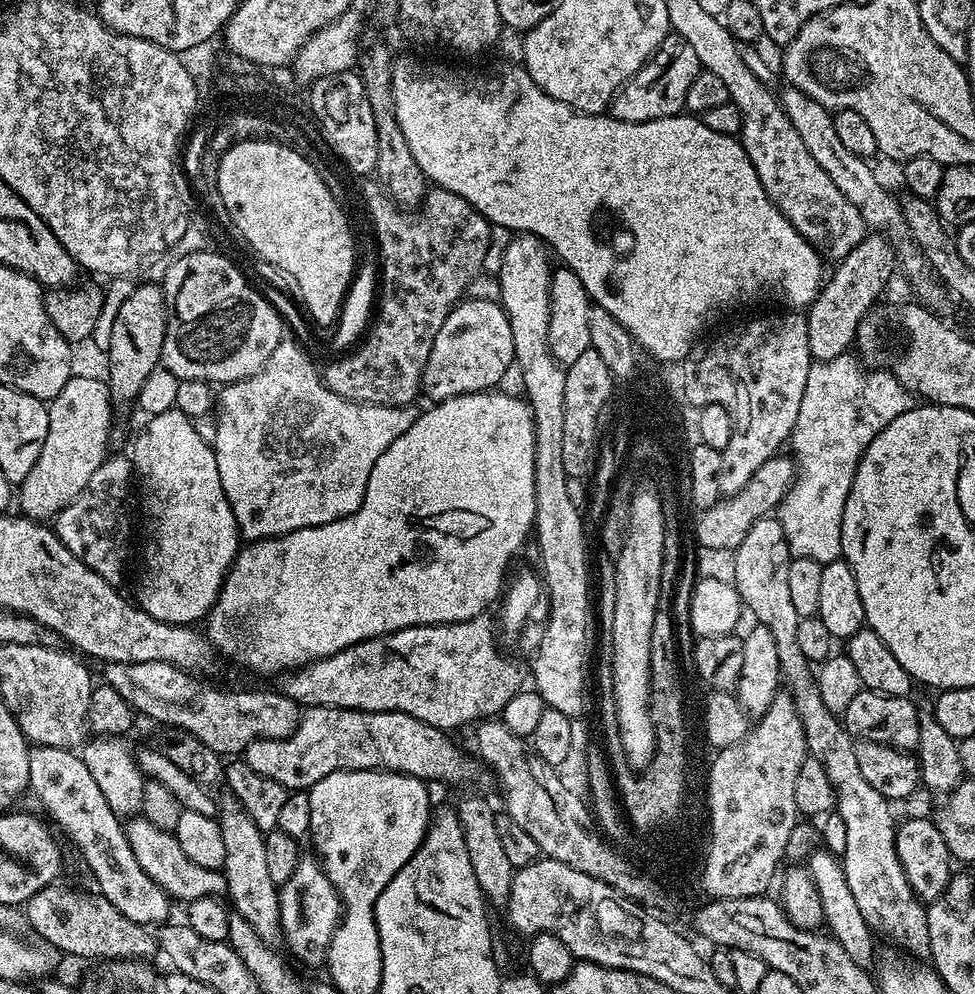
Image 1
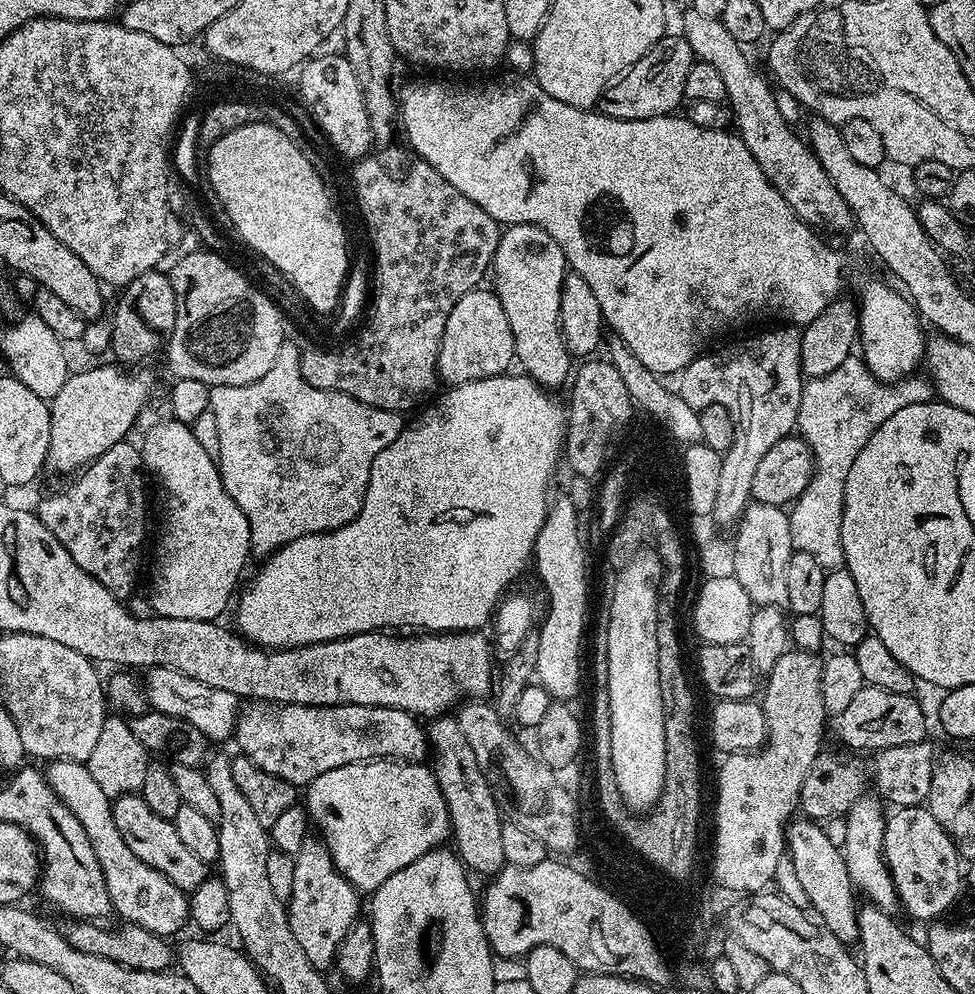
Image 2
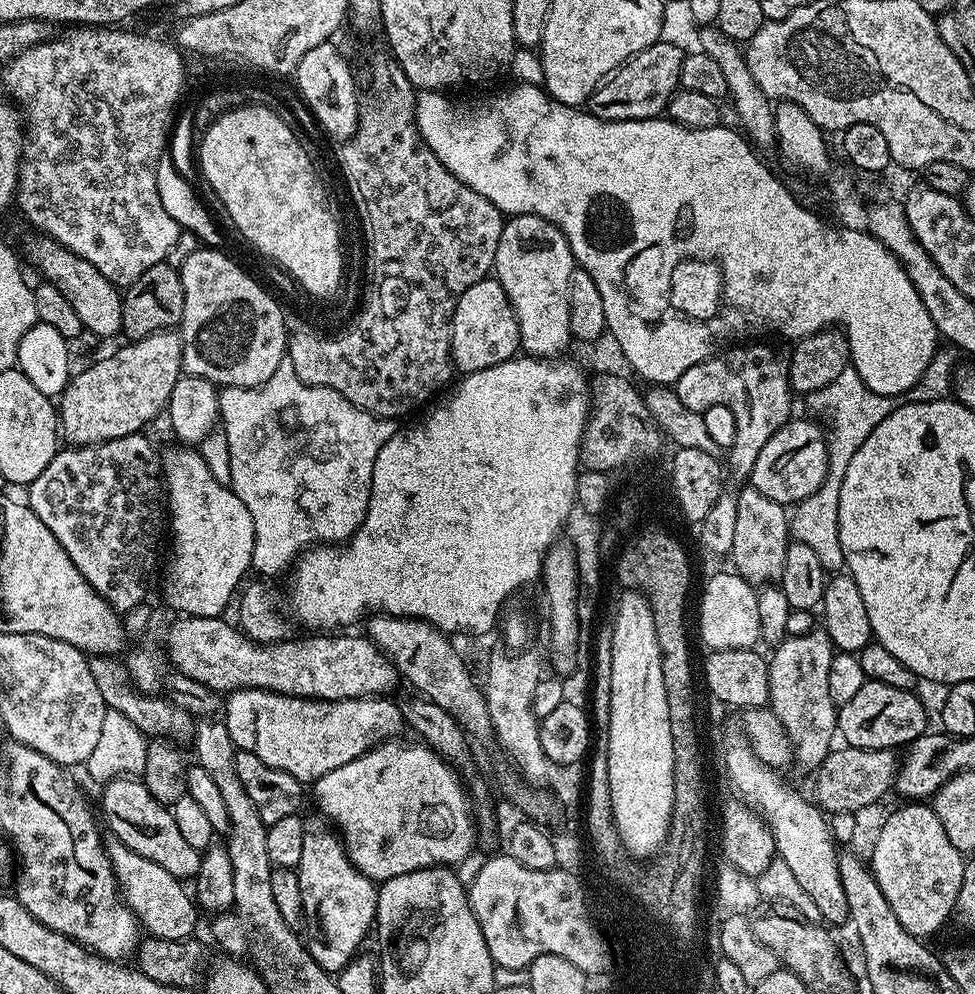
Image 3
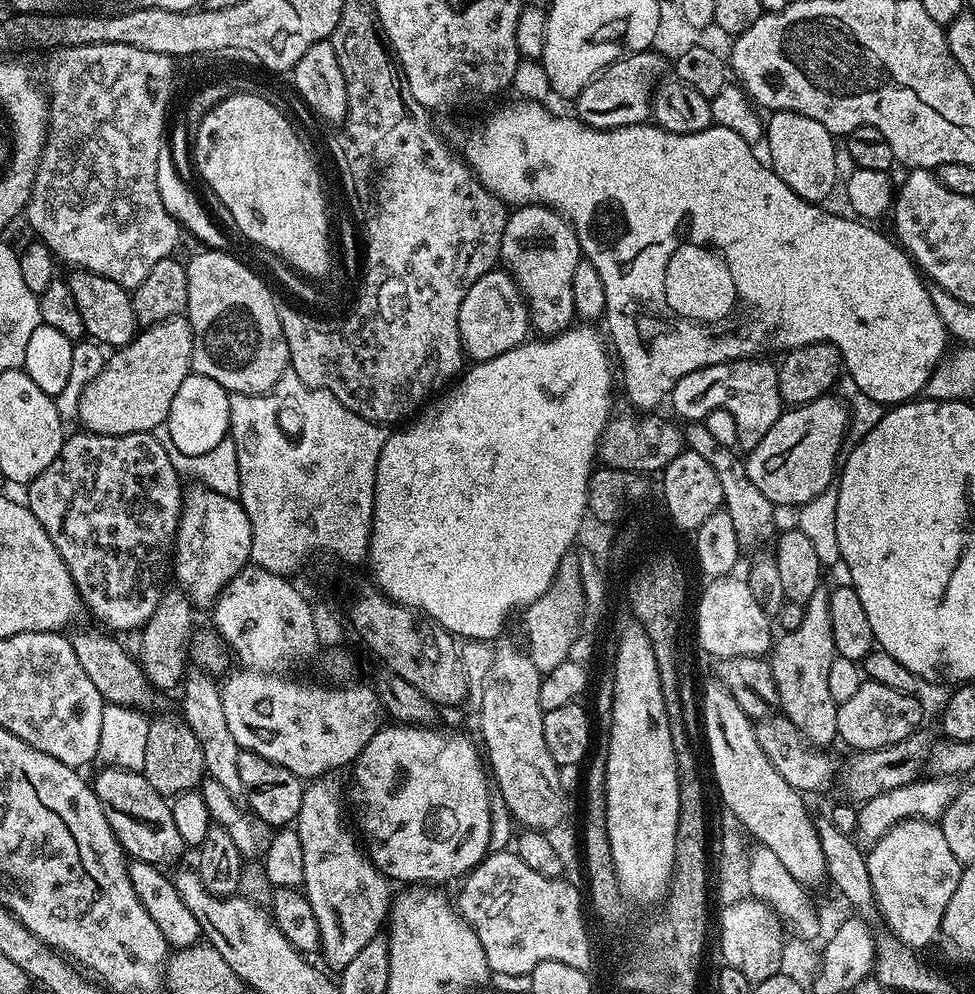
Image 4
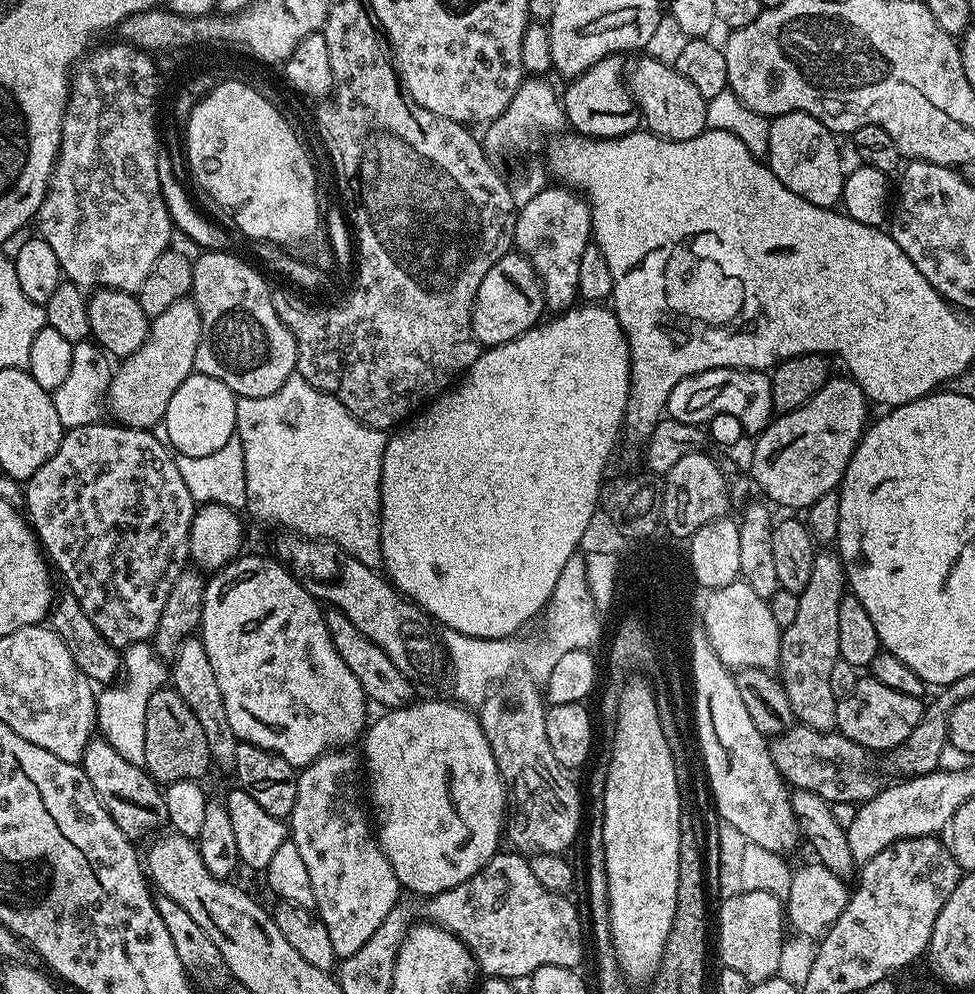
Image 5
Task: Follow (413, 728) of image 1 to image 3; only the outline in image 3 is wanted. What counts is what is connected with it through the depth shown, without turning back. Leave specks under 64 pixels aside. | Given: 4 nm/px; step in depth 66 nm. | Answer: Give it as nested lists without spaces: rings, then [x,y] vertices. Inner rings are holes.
[[[243,688],[227,697],[222,708],[222,719],[239,751],[258,754],[266,766],[286,770],[294,774],[301,784],[308,786],[322,778],[322,774],[330,774],[330,770],[338,770],[338,766],[346,766],[346,762],[354,762],[354,758],[366,754],[376,745],[401,735],[400,728],[405,727],[404,715],[400,713],[399,703],[391,704],[390,701],[375,696],[353,700],[303,700],[301,696],[283,696],[277,692]]]

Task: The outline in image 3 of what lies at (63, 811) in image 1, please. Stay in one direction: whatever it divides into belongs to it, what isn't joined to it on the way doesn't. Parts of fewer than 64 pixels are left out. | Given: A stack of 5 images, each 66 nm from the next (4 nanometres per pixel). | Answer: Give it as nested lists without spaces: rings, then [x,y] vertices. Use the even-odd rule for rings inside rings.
[[[112,838],[107,841],[108,857],[112,863],[112,869],[116,875],[116,884],[120,888],[120,899],[126,902],[126,906],[135,914],[136,919],[140,922],[140,927],[149,937],[158,939],[187,940],[193,935],[192,932],[196,928],[196,912],[197,905],[194,903],[193,897],[188,892],[185,885],[174,874],[170,874],[170,870],[162,870],[162,866],[158,866],[158,862],[150,862],[146,858],[142,858],[142,854],[134,854],[134,850],[130,850],[130,846],[126,846],[121,840]]]

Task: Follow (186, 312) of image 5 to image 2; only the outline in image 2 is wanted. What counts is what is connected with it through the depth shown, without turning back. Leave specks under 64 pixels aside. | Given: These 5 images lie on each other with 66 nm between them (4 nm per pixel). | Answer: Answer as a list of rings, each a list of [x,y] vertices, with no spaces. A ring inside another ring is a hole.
[[[115,363],[101,368],[73,371],[62,382],[62,390],[50,401],[50,450],[47,467],[56,472],[75,474],[96,460],[110,446],[121,443],[136,424],[140,411],[148,404],[152,376],[144,370],[128,370]]]

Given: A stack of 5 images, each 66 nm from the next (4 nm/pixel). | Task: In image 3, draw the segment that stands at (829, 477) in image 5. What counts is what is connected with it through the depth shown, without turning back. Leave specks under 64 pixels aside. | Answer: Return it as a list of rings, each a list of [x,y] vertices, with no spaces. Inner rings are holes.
[[[789,419],[787,424],[776,431],[774,438],[762,446],[762,454],[758,454],[758,462],[754,462],[750,477],[751,487],[766,494],[766,498],[785,506],[795,506],[810,498],[810,494],[817,492],[828,476],[828,441],[825,429],[815,419],[796,419]]]

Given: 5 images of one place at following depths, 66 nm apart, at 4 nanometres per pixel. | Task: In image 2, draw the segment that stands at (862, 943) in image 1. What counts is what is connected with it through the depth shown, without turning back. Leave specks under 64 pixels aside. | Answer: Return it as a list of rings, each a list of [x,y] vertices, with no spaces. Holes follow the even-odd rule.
[[[807,818],[799,819],[793,819],[786,829],[786,852],[793,858],[795,873],[802,882],[811,911],[818,917],[819,923],[830,930],[834,938],[851,945],[860,935],[856,917],[858,892],[853,888],[846,870],[844,853],[834,846],[834,842],[830,842],[827,831],[819,823]]]

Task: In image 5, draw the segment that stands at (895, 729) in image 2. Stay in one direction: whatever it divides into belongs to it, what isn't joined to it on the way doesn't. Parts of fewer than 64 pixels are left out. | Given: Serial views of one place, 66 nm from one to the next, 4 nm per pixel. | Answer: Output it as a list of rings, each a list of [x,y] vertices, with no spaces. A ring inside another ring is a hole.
[[[860,678],[850,694],[839,697],[836,701],[835,731],[841,732],[843,736],[850,738],[850,742],[858,742],[873,753],[887,753],[906,742],[906,738],[910,738],[924,710],[921,697],[890,690],[890,686],[882,686],[882,682],[871,678]]]

